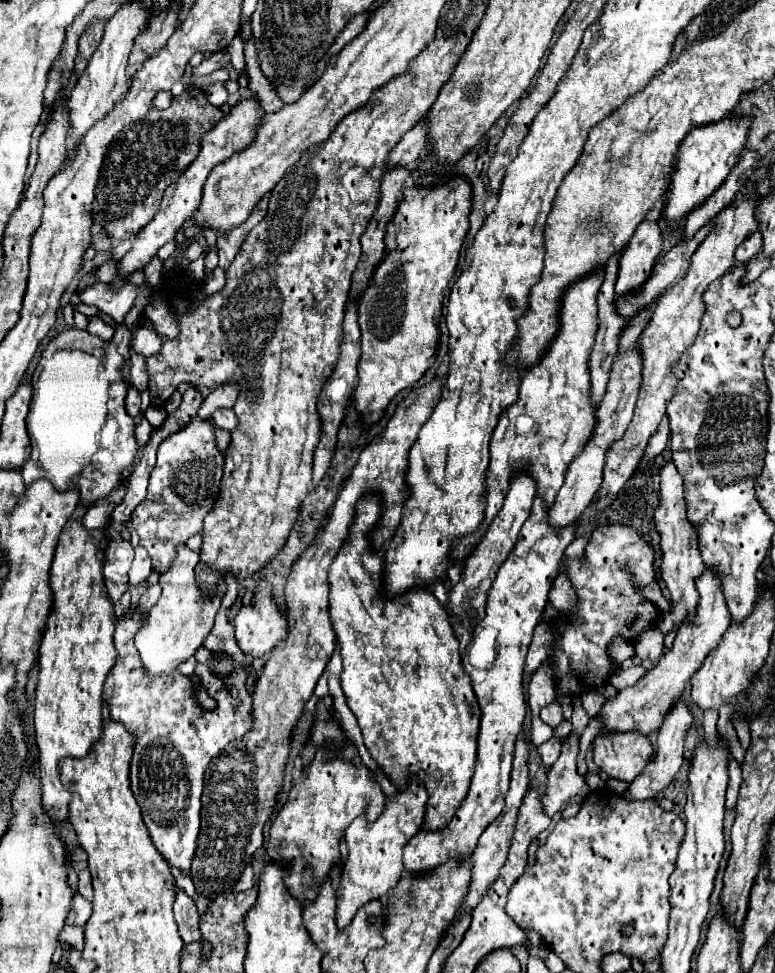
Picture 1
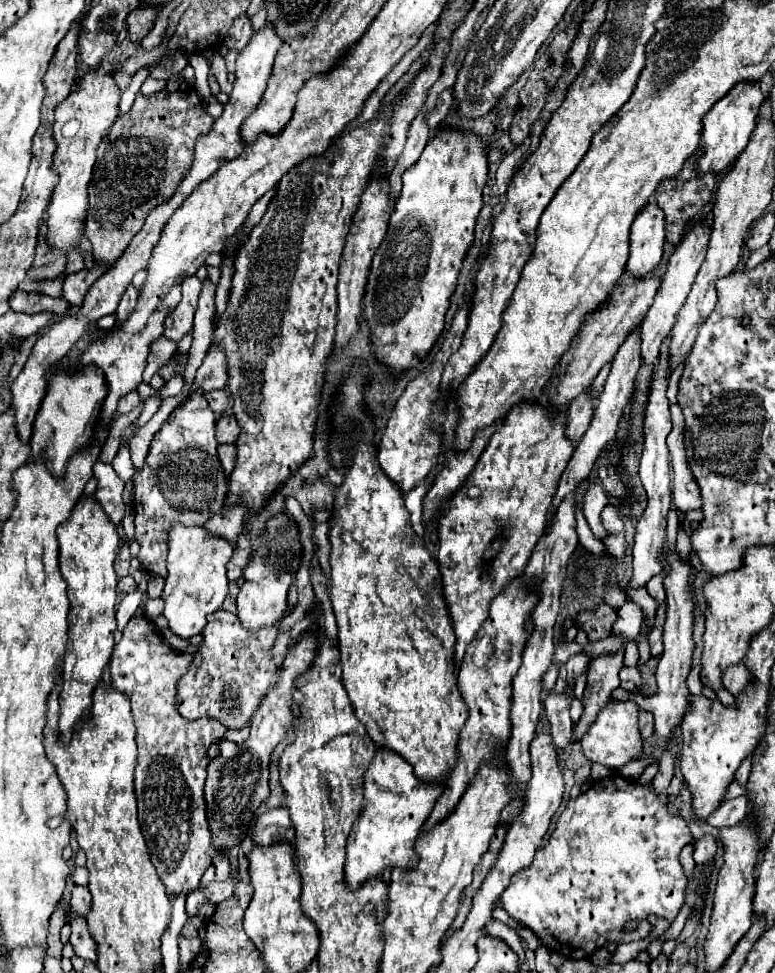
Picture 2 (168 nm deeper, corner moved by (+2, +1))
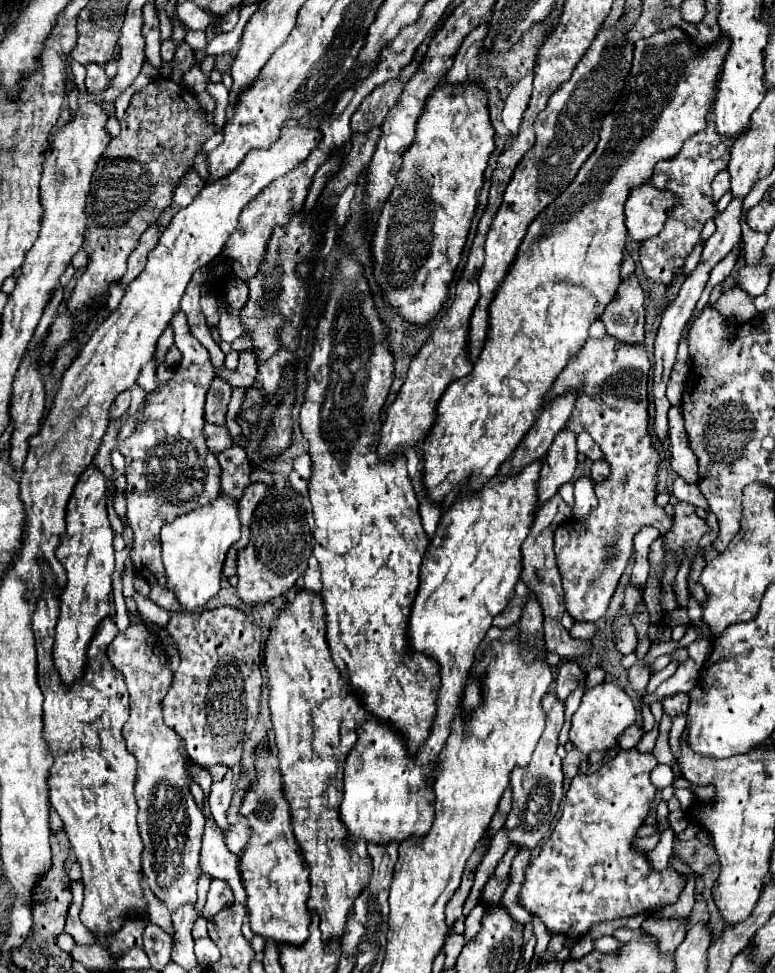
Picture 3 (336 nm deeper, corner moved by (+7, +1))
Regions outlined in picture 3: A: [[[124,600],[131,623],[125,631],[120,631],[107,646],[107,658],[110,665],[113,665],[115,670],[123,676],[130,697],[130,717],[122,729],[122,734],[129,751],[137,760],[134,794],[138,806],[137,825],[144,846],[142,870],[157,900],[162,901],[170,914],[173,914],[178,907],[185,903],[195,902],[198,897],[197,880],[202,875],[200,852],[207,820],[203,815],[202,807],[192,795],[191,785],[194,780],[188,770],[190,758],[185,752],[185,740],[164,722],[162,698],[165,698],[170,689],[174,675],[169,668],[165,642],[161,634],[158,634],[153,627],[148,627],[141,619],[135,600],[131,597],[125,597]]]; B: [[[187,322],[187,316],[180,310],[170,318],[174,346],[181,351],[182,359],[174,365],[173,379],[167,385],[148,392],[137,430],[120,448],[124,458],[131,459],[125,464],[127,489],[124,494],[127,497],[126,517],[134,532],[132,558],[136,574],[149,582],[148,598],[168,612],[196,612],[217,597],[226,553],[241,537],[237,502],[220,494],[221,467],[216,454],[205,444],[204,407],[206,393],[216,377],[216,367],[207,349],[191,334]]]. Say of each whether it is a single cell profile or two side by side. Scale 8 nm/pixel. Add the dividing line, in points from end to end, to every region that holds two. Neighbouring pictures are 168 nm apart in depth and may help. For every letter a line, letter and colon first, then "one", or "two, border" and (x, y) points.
A: one
B: two, border (220, 494), (215, 500), (176, 516), (159, 529), (165, 586), (173, 594), (180, 610)

